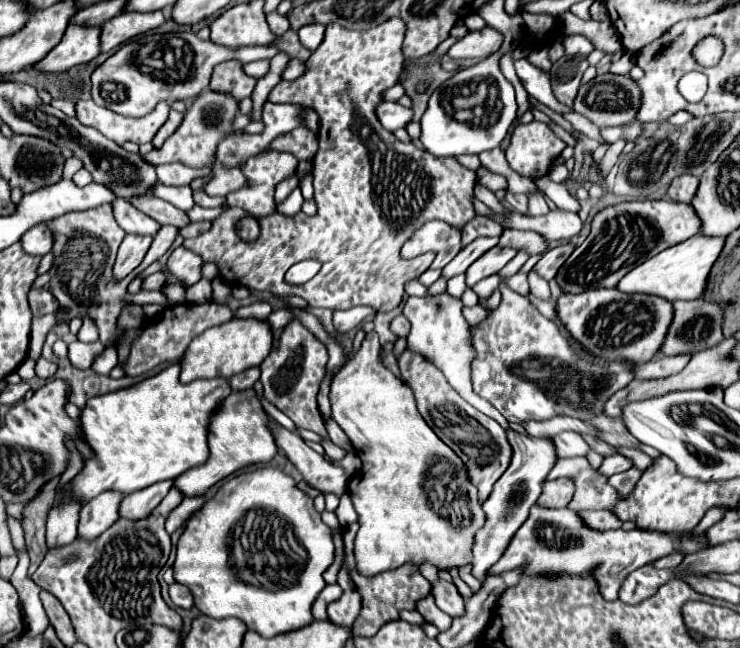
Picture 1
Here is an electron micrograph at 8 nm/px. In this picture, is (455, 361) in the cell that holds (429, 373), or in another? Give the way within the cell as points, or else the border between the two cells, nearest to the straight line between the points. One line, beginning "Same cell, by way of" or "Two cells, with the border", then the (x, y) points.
Two cells, with the border (407, 348), (412, 351), (418, 351), (419, 354), (422, 354), (425, 358), (438, 365), (439, 370), (445, 375), (452, 389), (479, 411)

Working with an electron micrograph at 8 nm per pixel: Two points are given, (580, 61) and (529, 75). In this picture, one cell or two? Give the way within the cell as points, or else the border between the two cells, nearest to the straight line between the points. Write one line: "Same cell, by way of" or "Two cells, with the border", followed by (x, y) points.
Two cells, with the border (549, 74), (553, 94), (557, 97), (557, 100), (559, 100), (559, 102), (562, 102), (566, 107), (573, 107)

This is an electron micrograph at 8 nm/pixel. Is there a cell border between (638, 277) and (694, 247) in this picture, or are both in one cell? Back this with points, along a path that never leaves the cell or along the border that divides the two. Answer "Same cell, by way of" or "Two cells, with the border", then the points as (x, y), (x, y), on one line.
Same cell, by way of (664, 273)

